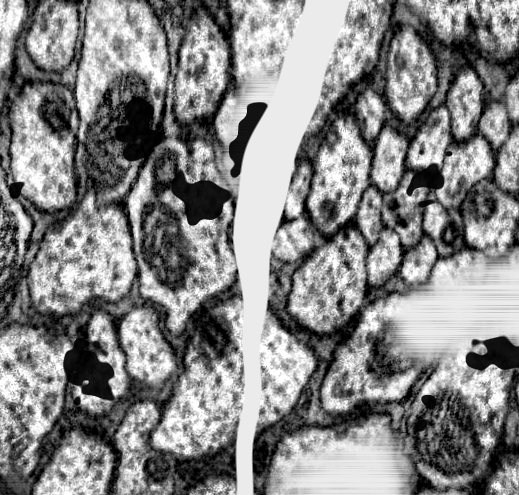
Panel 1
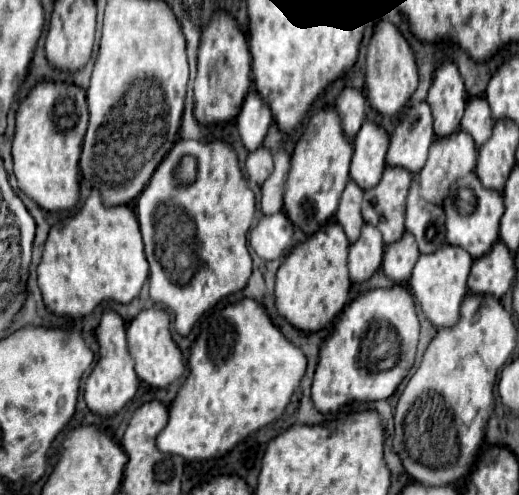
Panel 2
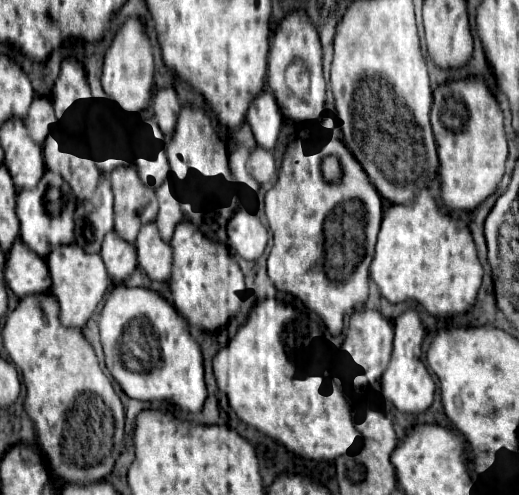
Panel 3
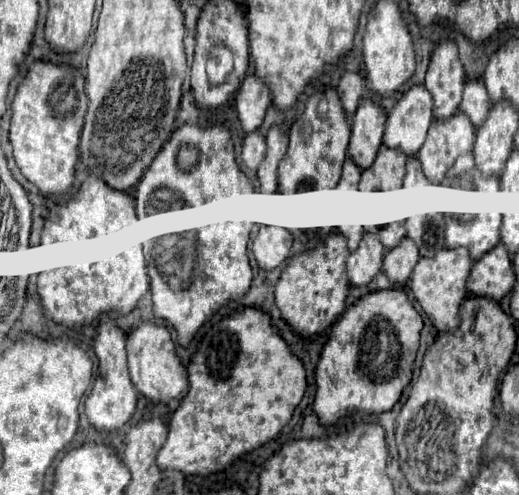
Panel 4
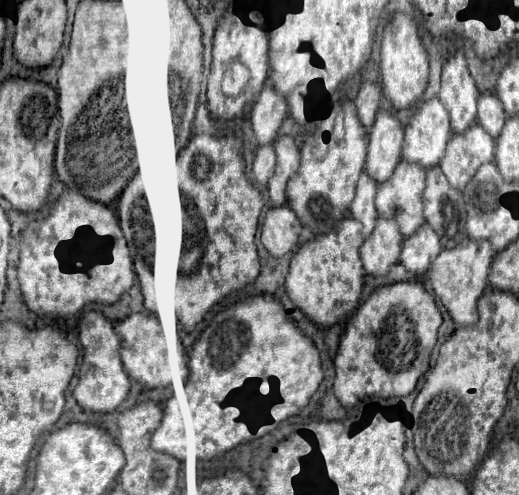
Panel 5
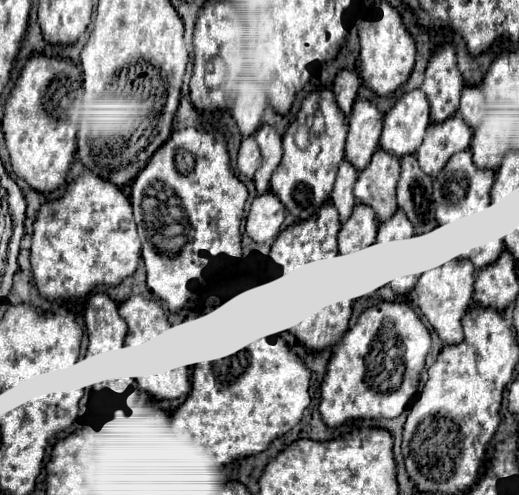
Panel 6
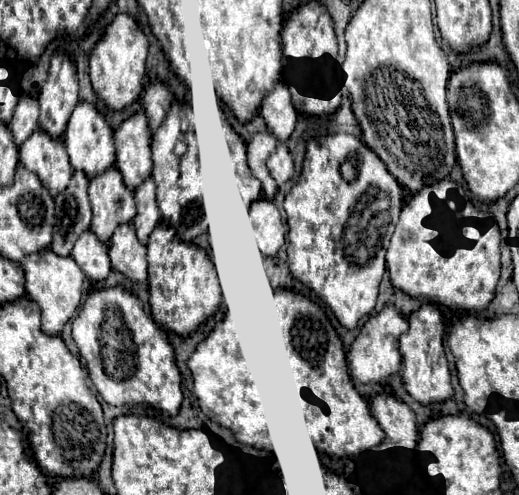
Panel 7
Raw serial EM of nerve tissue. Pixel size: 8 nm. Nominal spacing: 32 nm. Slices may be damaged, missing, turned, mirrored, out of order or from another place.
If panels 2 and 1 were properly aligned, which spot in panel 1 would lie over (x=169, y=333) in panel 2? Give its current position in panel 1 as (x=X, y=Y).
(x=161, y=332)

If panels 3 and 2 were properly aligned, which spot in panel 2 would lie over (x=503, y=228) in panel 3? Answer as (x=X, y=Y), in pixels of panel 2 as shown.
(x=15, y=228)

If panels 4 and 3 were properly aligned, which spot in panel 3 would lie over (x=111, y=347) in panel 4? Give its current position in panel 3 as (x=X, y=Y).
(x=408, y=334)

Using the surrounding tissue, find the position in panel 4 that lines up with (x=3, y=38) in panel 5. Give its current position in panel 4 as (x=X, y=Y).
(x=34, y=19)

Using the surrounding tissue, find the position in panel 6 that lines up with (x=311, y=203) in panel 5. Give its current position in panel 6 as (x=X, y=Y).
(x=296, y=191)

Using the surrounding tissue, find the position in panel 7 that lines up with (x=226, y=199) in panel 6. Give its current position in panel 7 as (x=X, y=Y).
(x=304, y=206)

